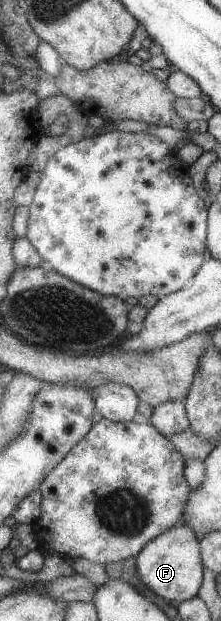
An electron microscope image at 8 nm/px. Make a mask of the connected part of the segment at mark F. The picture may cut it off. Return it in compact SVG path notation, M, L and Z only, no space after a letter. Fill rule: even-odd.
M177 523L149 540L135 556L134 564L136 575L141 583L165 601L181 603L183 600L196 596L203 583L200 544L193 529L189 529L189 525L183 525L183 523Z

